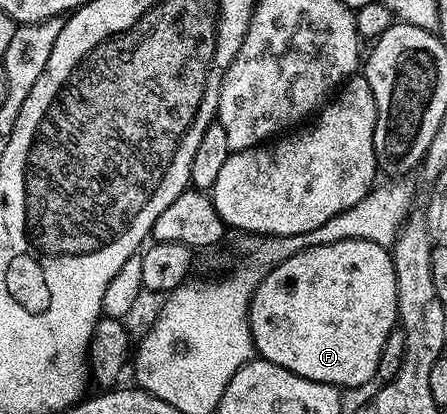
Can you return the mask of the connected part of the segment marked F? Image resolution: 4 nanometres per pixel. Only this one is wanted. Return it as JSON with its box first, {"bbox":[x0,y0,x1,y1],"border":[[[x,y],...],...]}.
{"bbox":[248,240,398,388],"border":[[[338,240],[321,246],[307,246],[305,250],[299,250],[294,256],[290,256],[282,264],[275,266],[258,284],[258,288],[252,297],[252,303],[248,309],[248,323],[252,333],[252,345],[259,357],[270,360],[306,380],[318,380],[331,386],[347,388],[347,386],[364,386],[368,381],[376,378],[378,360],[382,356],[382,348],[386,344],[386,336],[390,336],[392,330],[397,329],[398,319],[398,284],[392,256],[387,246],[370,244],[370,240]]]}

